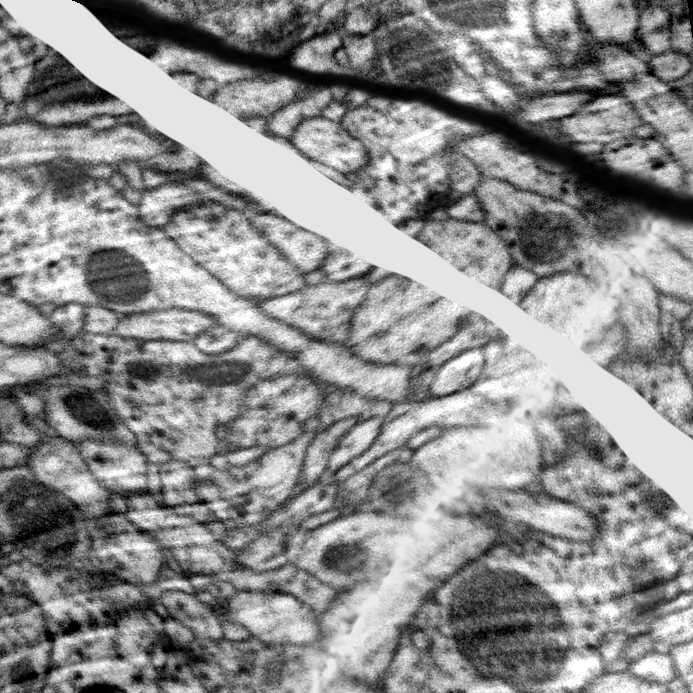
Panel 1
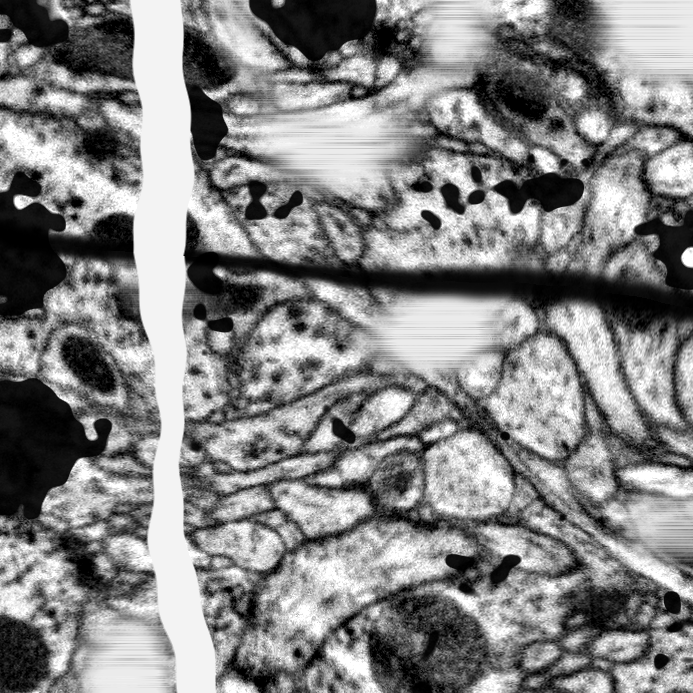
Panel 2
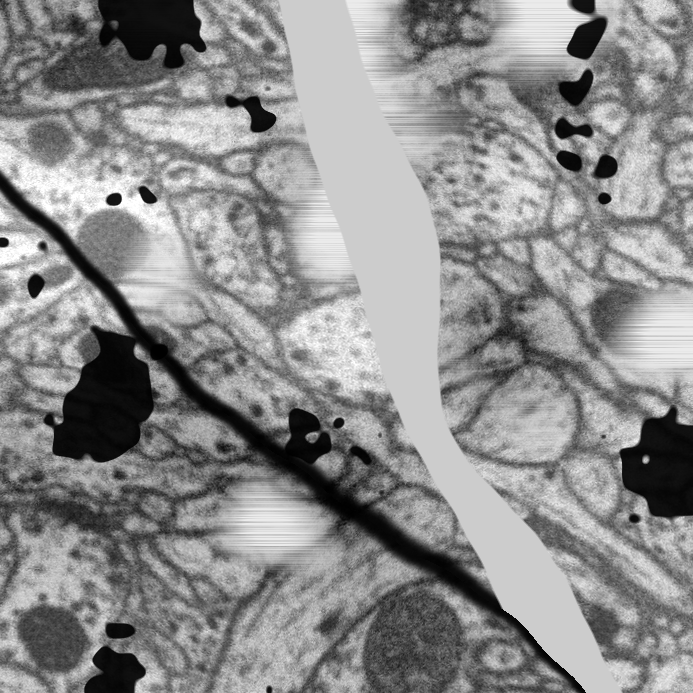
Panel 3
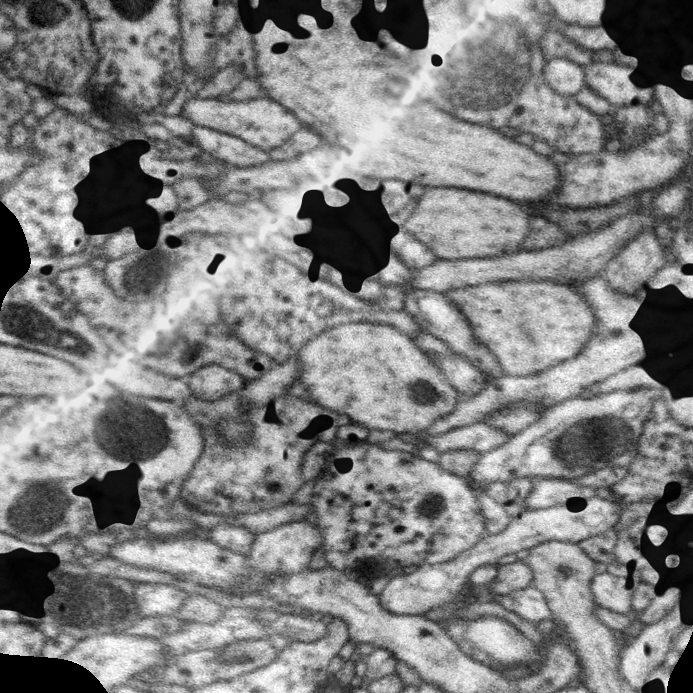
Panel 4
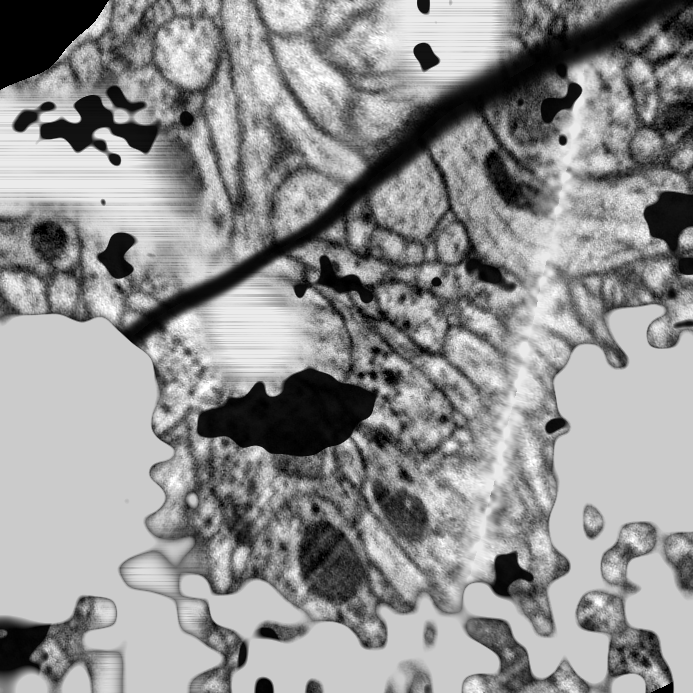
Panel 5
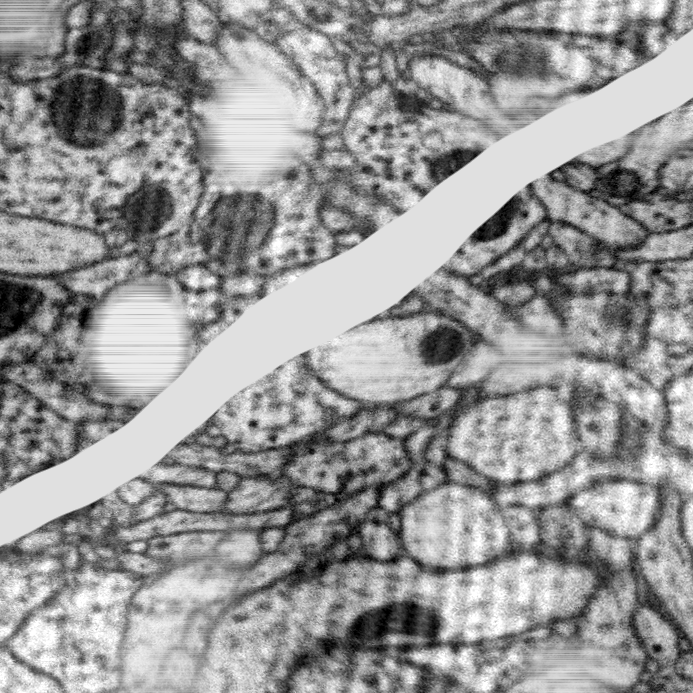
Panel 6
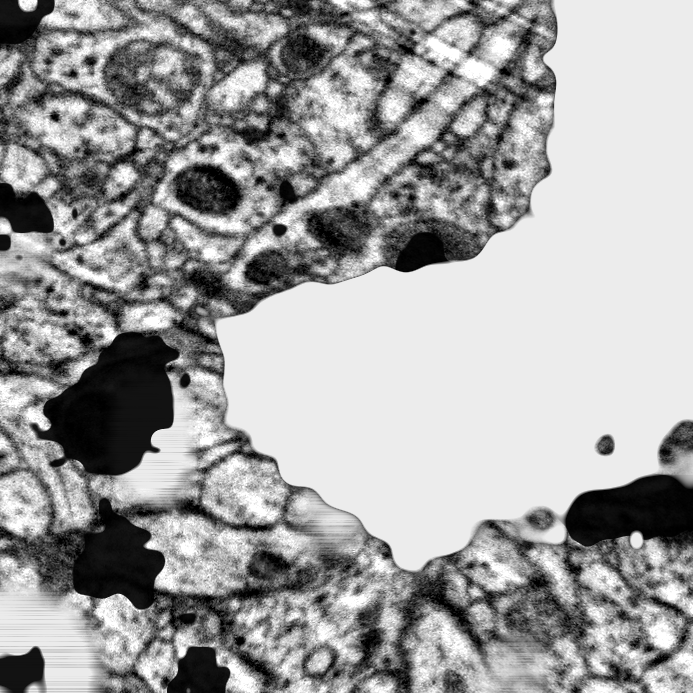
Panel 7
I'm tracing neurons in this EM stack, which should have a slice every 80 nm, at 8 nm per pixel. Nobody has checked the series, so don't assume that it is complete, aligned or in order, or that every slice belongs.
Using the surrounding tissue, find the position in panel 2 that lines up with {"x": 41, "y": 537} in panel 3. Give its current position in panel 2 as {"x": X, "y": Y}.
{"x": 9, "y": 554}

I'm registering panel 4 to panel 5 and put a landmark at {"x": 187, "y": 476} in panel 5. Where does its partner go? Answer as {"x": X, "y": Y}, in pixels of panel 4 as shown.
{"x": 269, "y": 539}

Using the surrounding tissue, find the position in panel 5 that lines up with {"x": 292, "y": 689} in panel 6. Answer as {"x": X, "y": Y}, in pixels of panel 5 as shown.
{"x": 609, "y": 176}

